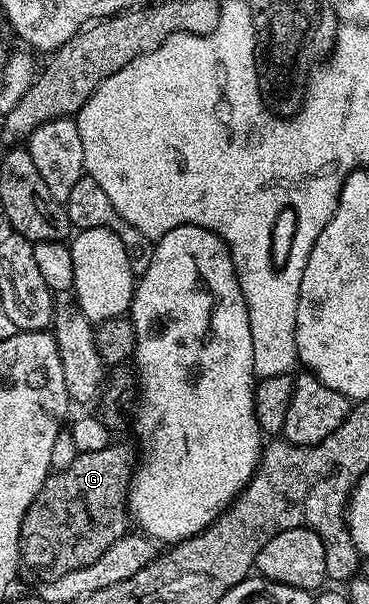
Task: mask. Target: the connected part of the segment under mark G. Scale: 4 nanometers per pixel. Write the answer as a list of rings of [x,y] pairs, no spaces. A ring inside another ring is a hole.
[[[109,444],[105,448],[80,452],[63,470],[48,474],[41,492],[35,494],[33,504],[25,512],[19,537],[19,560],[24,571],[32,570],[39,580],[48,582],[65,572],[85,568],[99,560],[103,553],[129,532],[127,492],[131,484],[133,467],[137,462],[134,449]]]

